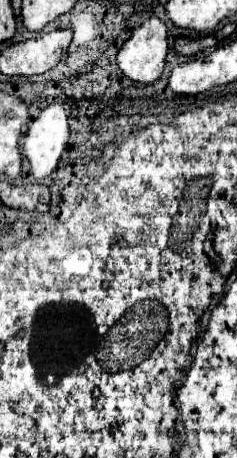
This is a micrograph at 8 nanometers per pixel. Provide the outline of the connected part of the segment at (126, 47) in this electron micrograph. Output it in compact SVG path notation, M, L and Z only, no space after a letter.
M158 17L144 21L118 51L120 71L140 83L156 81L166 65L168 29Z

